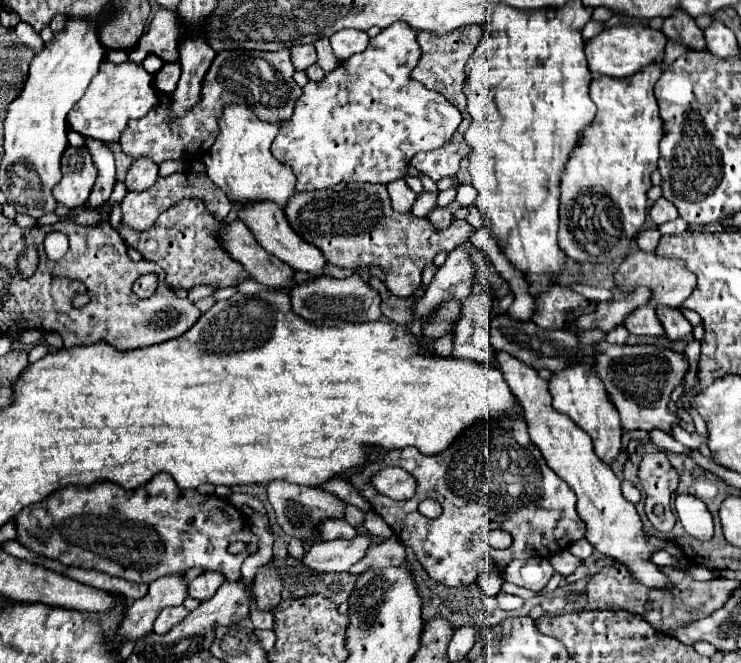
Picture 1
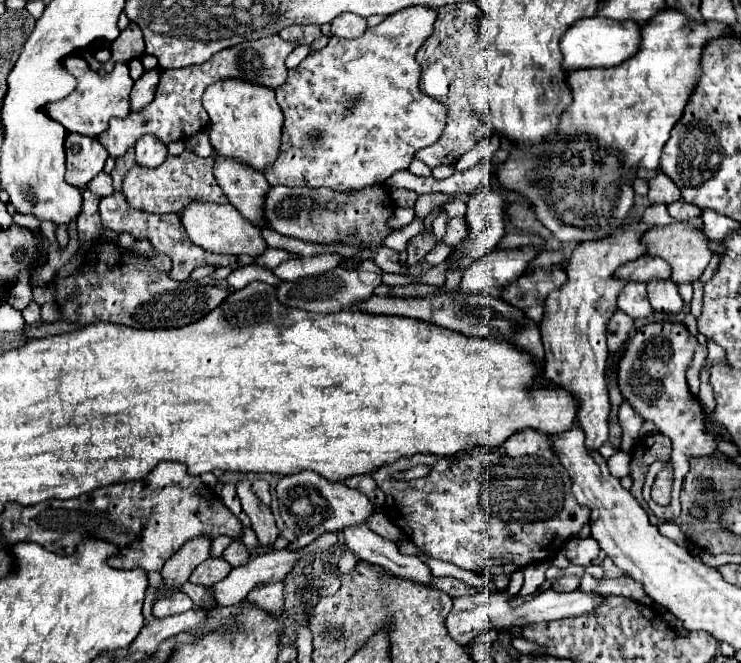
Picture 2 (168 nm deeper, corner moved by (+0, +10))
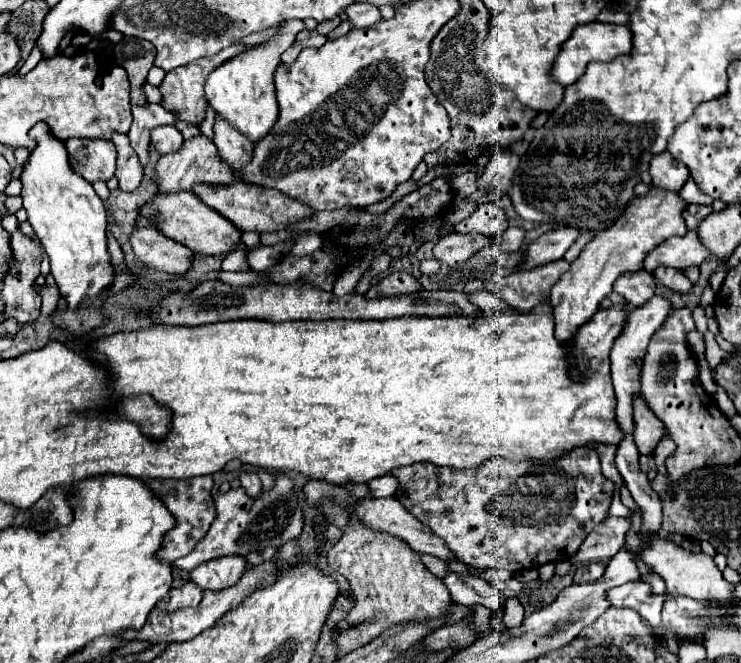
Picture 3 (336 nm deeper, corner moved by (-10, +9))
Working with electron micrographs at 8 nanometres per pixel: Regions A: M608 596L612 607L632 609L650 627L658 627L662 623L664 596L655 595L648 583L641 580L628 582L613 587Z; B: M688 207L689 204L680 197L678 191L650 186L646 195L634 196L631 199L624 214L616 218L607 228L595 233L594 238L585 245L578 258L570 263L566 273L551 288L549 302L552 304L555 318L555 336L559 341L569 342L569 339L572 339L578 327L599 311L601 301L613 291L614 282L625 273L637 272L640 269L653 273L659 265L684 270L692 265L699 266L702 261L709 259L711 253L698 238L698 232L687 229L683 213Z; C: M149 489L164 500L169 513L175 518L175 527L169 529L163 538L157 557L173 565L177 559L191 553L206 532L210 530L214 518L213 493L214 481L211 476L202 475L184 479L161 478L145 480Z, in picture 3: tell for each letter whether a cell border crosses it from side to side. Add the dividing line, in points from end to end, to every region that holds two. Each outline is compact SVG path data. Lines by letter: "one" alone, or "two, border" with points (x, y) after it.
A: one
B: two, border (689, 230), (684, 234), (672, 235), (658, 244), (645, 256), (642, 263), (643, 268)
C: one

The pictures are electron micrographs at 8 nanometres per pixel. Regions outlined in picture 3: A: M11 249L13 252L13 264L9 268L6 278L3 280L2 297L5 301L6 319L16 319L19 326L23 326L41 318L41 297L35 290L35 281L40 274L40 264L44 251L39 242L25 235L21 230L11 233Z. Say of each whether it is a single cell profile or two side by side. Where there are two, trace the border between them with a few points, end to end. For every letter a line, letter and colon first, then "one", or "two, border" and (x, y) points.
A: one

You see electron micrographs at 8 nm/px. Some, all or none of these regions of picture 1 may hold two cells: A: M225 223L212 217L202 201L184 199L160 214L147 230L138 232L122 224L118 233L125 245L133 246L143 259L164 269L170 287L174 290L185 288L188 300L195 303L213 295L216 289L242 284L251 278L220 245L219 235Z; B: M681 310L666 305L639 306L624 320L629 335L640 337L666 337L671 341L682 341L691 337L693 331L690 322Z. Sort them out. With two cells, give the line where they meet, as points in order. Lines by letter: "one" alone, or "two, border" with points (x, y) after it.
A: two, border (216, 288), (212, 284), (200, 283), (194, 285), (188, 291)
B: two, border (655, 307), (656, 317), (665, 334)

